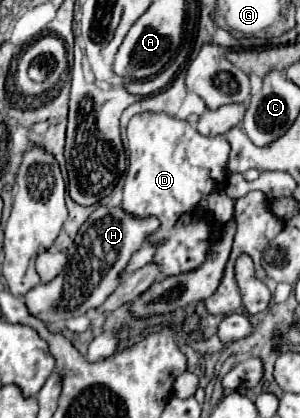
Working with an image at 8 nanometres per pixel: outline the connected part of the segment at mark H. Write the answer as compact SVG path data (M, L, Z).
M98 205L92 215L82 223L72 247L68 249L68 263L64 271L50 283L40 283L24 295L26 307L32 315L44 323L56 323L62 319L84 315L88 309L100 307L122 283L122 273L136 251L142 249L146 239L158 231L158 217L138 219L126 215L122 207Z

